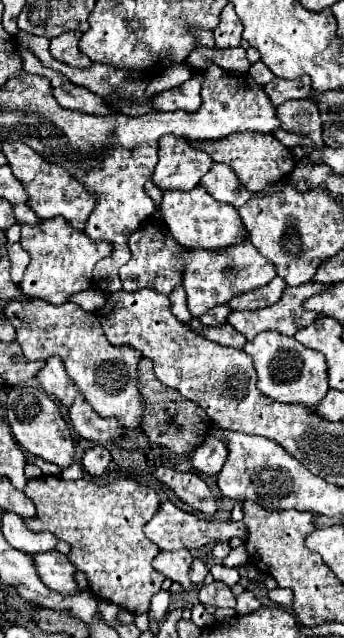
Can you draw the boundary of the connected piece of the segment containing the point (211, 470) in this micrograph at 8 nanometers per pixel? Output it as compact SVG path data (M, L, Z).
M210 434L190 456L190 462L196 472L204 474L218 474L220 468L224 466L228 456L228 442L224 438L218 438Z

